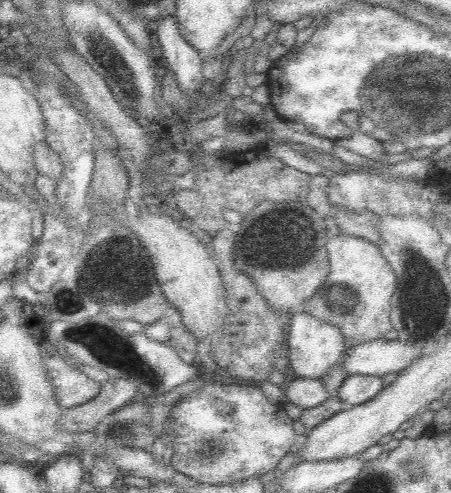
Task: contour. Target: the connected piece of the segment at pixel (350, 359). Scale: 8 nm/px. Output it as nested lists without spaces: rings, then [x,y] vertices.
[[[370,340],[366,344],[358,344],[354,350],[344,356],[340,366],[348,376],[384,376],[384,374],[400,374],[408,368],[416,358],[422,356],[424,350],[416,352],[412,344],[404,344],[400,340]]]

